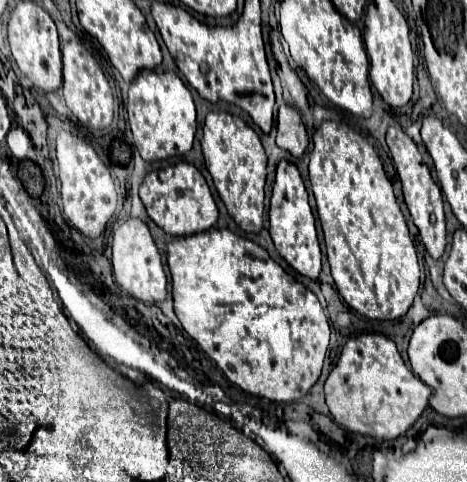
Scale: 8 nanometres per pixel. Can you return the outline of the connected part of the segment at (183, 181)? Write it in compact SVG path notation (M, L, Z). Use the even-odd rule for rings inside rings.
M179 162L175 166L153 170L145 176L145 182L139 188L139 196L147 208L149 218L165 230L169 236L181 238L189 234L199 234L213 228L219 220L217 204L211 196L211 190L203 178L203 174L187 162Z

